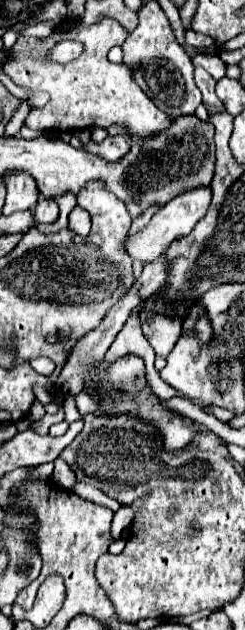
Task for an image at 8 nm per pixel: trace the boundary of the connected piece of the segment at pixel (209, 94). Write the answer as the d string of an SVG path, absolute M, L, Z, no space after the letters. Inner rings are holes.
M203 66L195 68L195 84L203 92L203 102L205 104L213 106L215 110L225 110L223 104L219 102L219 98L215 96L215 78Z

